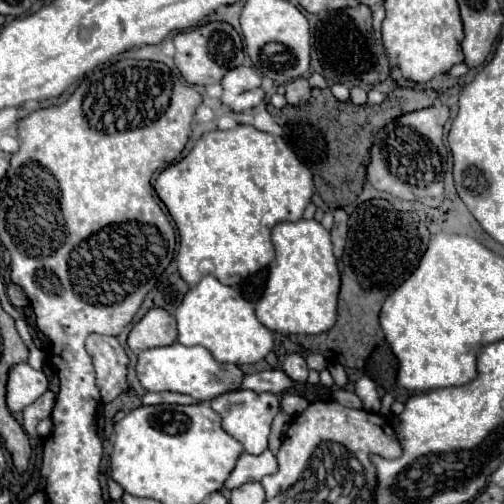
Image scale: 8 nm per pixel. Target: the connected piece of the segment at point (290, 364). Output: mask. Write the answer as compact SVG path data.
M289 354L285 360L283 360L283 370L287 372L287 376L295 382L307 382L307 374L309 374L309 368L307 368L307 362L301 354Z

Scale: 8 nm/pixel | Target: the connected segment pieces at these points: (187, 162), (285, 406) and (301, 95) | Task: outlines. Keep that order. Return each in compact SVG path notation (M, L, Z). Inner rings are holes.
M239 124L227 132L205 132L181 162L165 168L157 176L155 192L179 230L179 274L189 286L195 286L207 274L225 282L229 276L245 278L271 264L275 260L271 228L283 220L295 222L303 218L303 210L313 196L313 174L283 138L261 132L255 126Z
M285 394L281 400L281 410L289 416L297 416L299 412L303 412L309 406L307 398L301 394Z
M301 76L301 78L297 78L297 80L293 80L293 82L287 84L285 98L287 98L289 104L299 106L299 104L303 104L303 102L309 98L309 94L311 94L311 86L309 86L309 82Z

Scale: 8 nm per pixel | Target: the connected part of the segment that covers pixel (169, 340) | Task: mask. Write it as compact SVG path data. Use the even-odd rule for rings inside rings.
M151 308L141 322L137 322L127 338L131 350L141 352L157 346L171 346L177 342L175 318L163 308Z

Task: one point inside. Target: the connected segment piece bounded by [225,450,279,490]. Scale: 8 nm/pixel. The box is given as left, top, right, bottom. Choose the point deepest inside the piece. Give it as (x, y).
(249, 468)

